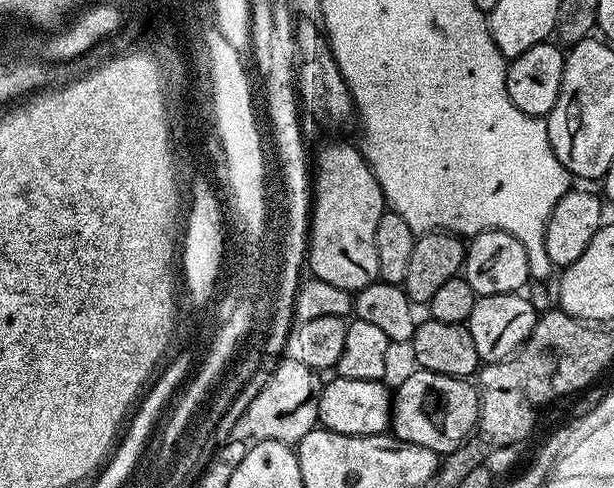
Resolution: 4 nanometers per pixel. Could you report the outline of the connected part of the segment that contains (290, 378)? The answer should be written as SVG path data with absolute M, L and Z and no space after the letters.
M286 358L280 359L271 372L268 385L249 403L248 412L241 421L242 431L247 431L246 435L255 442L276 440L282 444L298 445L299 440L320 423L320 391L320 377L309 366L301 366L301 362Z

